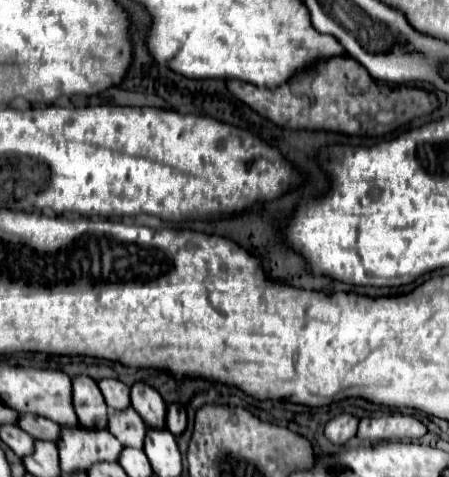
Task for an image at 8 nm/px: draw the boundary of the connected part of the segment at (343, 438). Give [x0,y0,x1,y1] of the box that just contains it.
[325,415,357,445]

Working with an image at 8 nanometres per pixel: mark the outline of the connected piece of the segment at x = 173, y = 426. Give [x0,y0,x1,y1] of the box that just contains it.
[167,405,187,435]

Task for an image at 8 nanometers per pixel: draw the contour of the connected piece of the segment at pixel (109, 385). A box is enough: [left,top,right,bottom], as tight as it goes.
[99,379,131,409]

